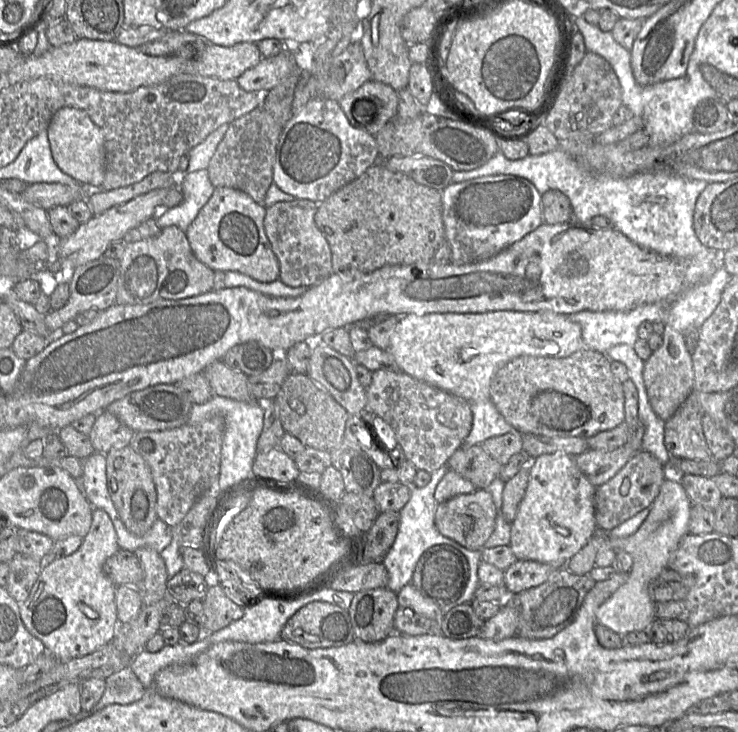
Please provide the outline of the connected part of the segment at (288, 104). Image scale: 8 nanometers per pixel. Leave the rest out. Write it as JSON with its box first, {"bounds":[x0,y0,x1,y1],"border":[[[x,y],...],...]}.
{"bounds":[207,68,301,205],"border":[[[295,68],[277,86],[262,95],[259,107],[229,123],[207,167],[214,187],[241,190],[259,205],[264,205],[266,193],[273,183],[277,144],[283,126],[292,115],[292,103],[300,78],[301,71]]]}

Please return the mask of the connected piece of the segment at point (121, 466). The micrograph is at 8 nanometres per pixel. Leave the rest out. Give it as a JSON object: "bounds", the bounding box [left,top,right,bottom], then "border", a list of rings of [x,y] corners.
{"bounds":[105,446,158,536],"border":[[[130,446],[113,449],[105,455],[108,492],[119,517],[130,533],[143,536],[158,518],[157,492],[151,470]]]}

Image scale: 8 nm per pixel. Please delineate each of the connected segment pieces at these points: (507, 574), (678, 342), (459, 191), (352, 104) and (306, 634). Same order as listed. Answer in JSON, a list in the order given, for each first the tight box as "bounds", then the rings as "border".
[{"bounds":[503,560,554,595],"border":[[[517,560],[504,571],[503,585],[508,595],[515,595],[542,584],[554,570],[549,564]]]},{"bounds":[643,324,694,421],"border":[[[666,324],[663,342],[644,363],[643,379],[653,411],[667,421],[694,390],[694,367],[692,351],[685,336],[670,324]]]},{"bounds":[441,174,544,265],"border":[[[499,174],[451,182],[441,194],[446,242],[452,251],[451,263],[457,265],[487,260],[544,223],[542,194],[520,176]]]},{"bounds":[339,80,398,135],"border":[[[369,80],[343,96],[339,105],[352,126],[376,135],[397,116],[398,95],[391,86]]]},{"bounds":[281,601,355,648],"border":[[[312,601],[301,607],[284,625],[281,638],[302,647],[328,648],[343,646],[355,639],[348,609],[324,601]]]}]

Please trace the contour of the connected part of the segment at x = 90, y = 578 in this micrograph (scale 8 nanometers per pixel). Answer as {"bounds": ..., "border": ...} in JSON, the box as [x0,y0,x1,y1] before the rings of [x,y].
{"bounds":[18,508,119,661],"border":[[[94,508],[90,530],[78,550],[69,556],[43,565],[28,598],[18,603],[26,629],[43,642],[46,651],[55,655],[60,661],[84,657],[111,642],[118,626],[115,600],[117,586],[104,573],[104,564],[119,549],[117,534],[109,515],[102,509]]]}

